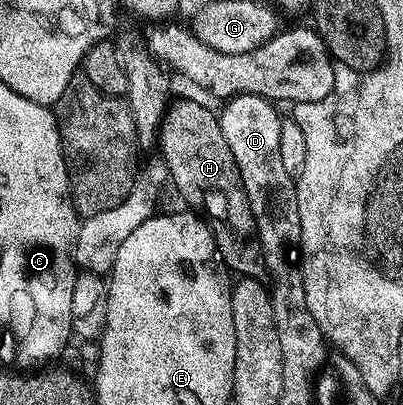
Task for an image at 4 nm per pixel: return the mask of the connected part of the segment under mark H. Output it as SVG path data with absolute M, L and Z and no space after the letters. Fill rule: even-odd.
M198 102L173 105L160 132L161 146L160 158L166 163L169 181L172 186L174 182L179 196L190 205L187 207L210 227L221 265L235 270L235 275L243 278L265 279L266 265L258 239L260 231L256 228L232 150L218 124L218 114Z

